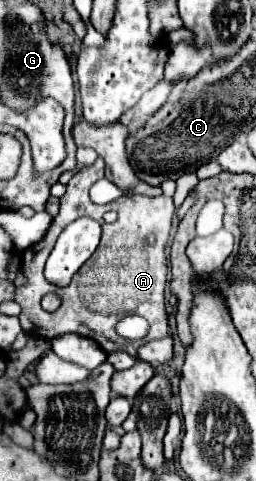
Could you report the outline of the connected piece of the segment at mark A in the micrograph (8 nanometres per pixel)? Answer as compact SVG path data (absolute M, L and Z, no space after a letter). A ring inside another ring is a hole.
M96 158L96 162L84 170L80 170L66 186L66 194L60 198L60 212L52 220L50 230L42 242L30 246L30 250L22 252L22 268L28 276L28 282L16 288L16 302L22 306L20 324L24 332L36 334L42 338L58 338L62 334L80 334L92 338L104 352L126 350L136 358L136 350L156 338L166 336L168 320L166 320L166 302L164 302L164 286L166 286L166 242L170 238L174 204L172 198L166 196L134 196L126 200L116 200L106 206L96 206L88 198L88 188L104 178L104 162ZM74 204L80 204L76 210L116 210L118 220L114 224L102 224L102 240L98 250L90 256L90 260L78 270L66 288L50 288L50 282L44 278L44 262L48 252L52 252L60 230L64 224L74 220ZM154 234L154 242L148 242L148 236ZM56 292L62 296L62 306L56 312L46 312L40 308L40 300L44 294ZM126 316L142 316L148 320L150 330L142 340L128 340L116 332L116 324Z

